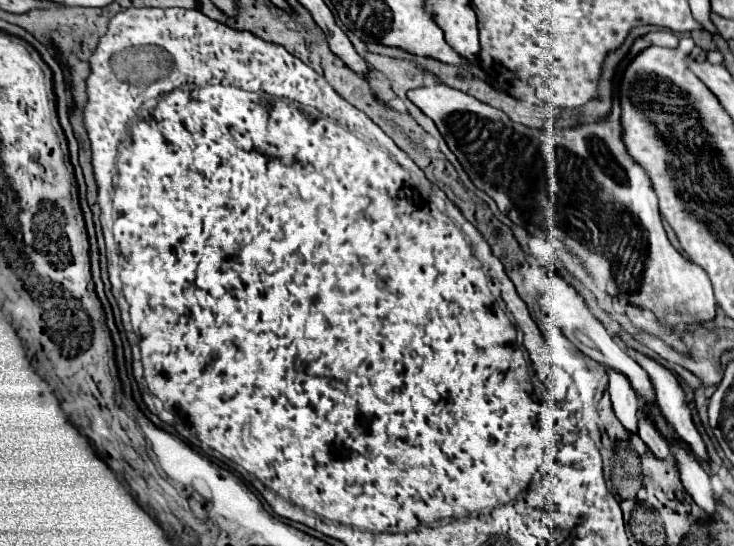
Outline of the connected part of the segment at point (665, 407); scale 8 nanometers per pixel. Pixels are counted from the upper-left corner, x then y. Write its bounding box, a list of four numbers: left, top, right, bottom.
[628,349,710,463]

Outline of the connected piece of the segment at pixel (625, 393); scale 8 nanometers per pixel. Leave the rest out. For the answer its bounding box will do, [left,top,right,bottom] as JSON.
[608,369,640,433]

